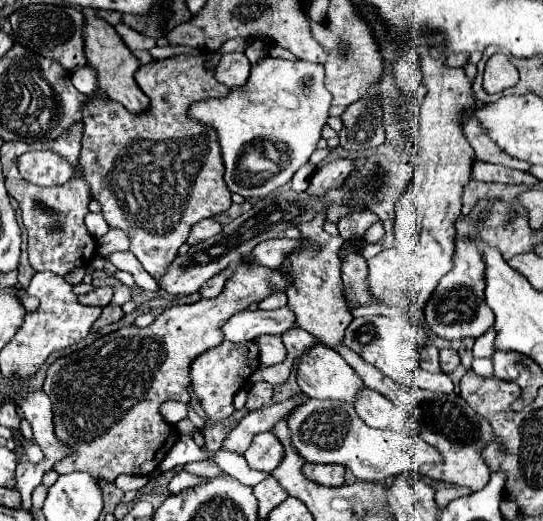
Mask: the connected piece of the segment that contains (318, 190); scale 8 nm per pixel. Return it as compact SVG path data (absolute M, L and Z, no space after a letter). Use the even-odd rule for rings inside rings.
M338 158L338 160L332 160L332 162L316 168L316 172L310 178L308 194L310 196L322 196L326 190L342 186L342 182L346 180L346 176L352 170L354 170L352 158Z

